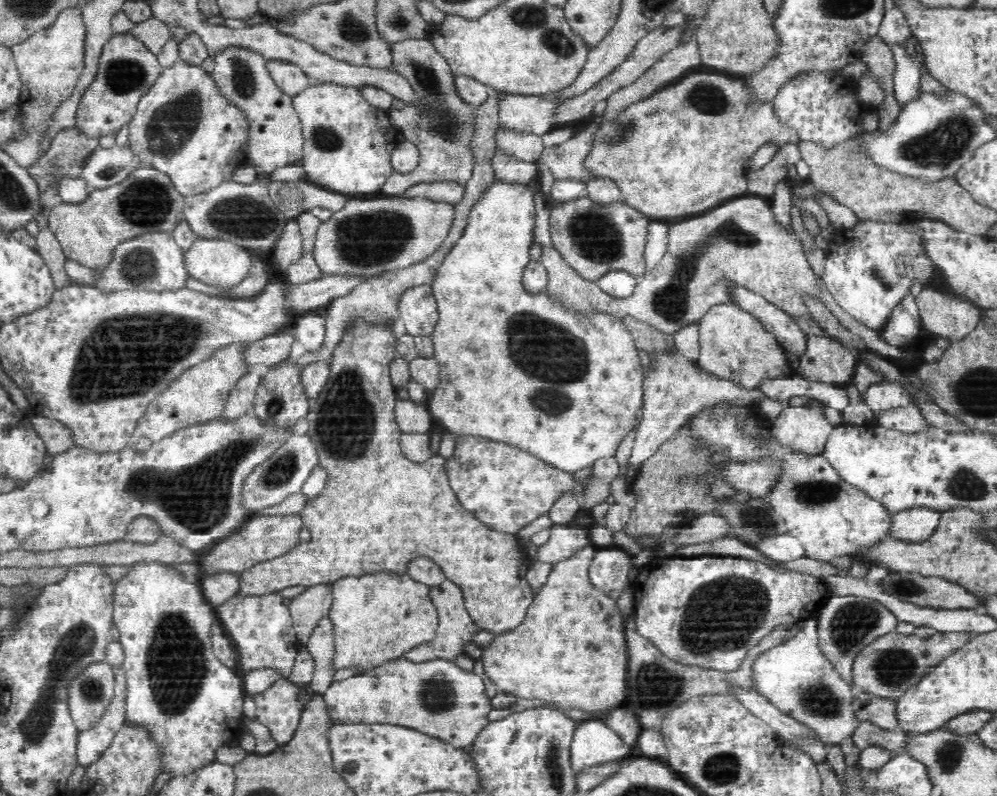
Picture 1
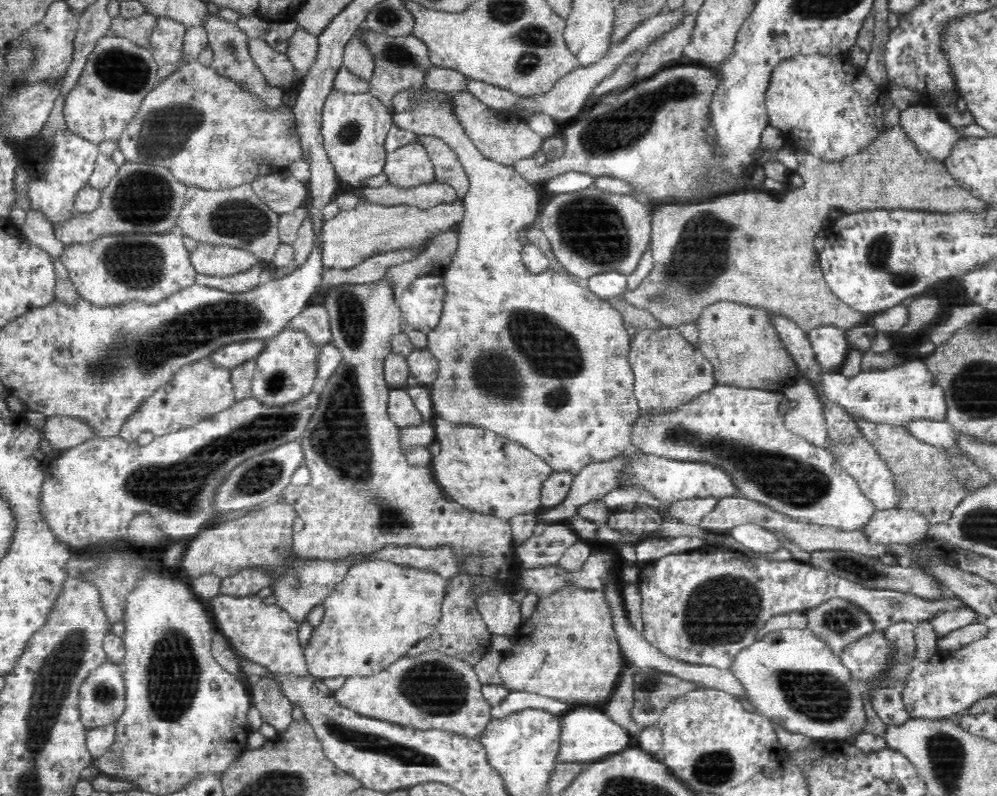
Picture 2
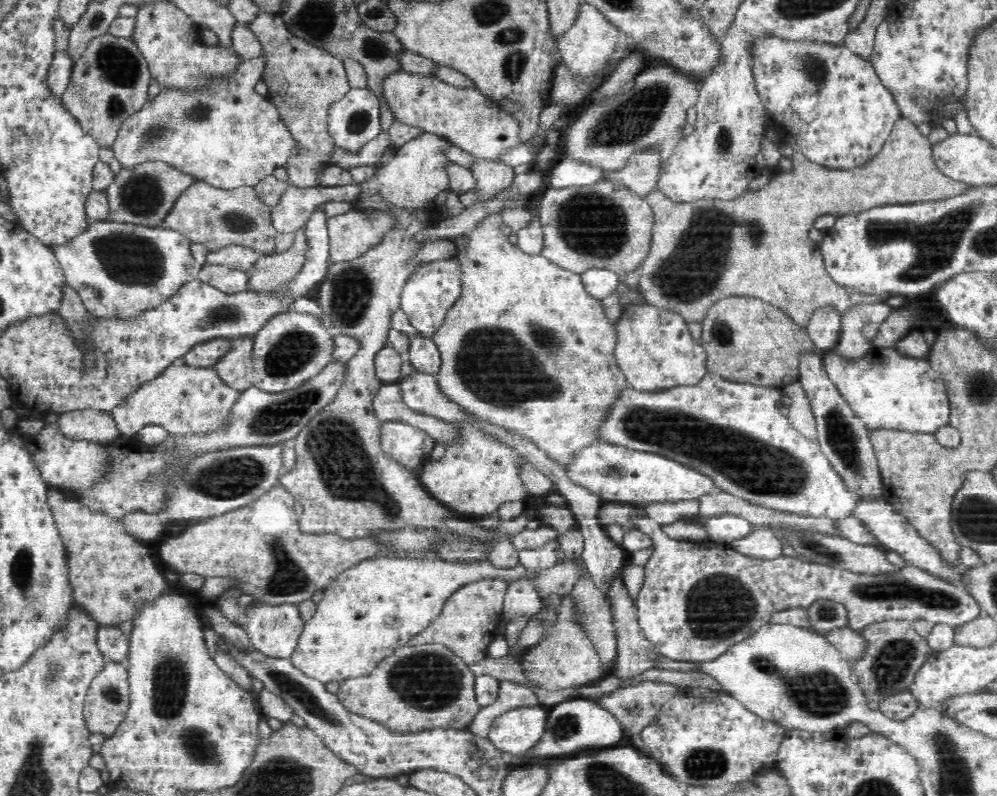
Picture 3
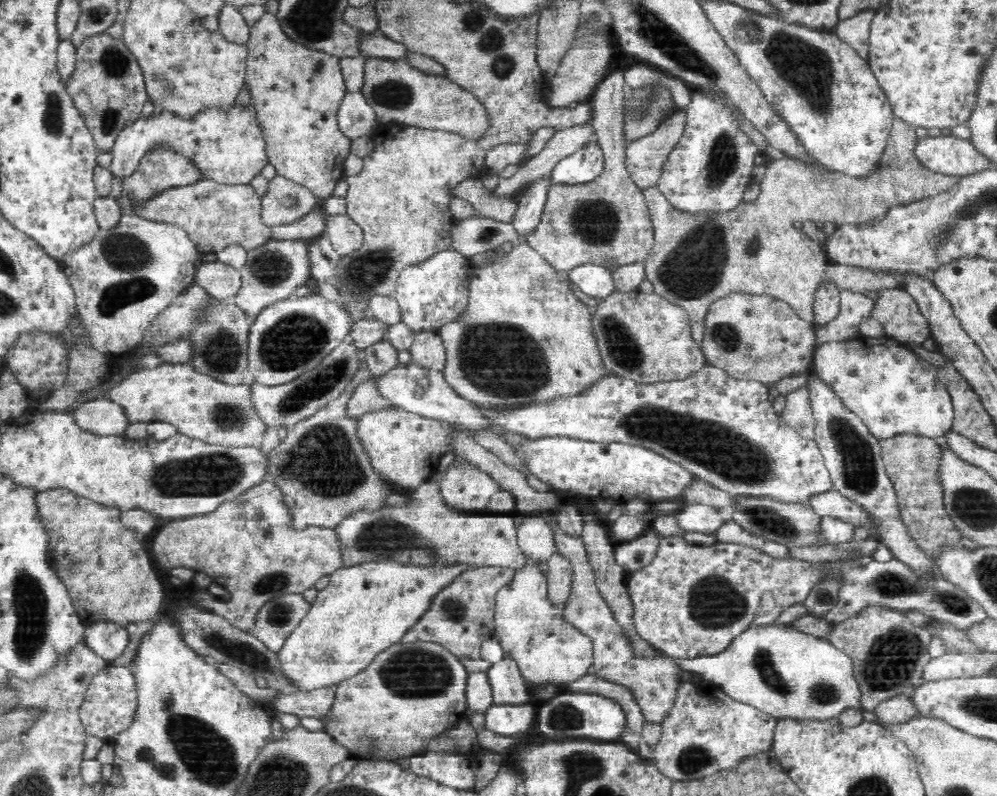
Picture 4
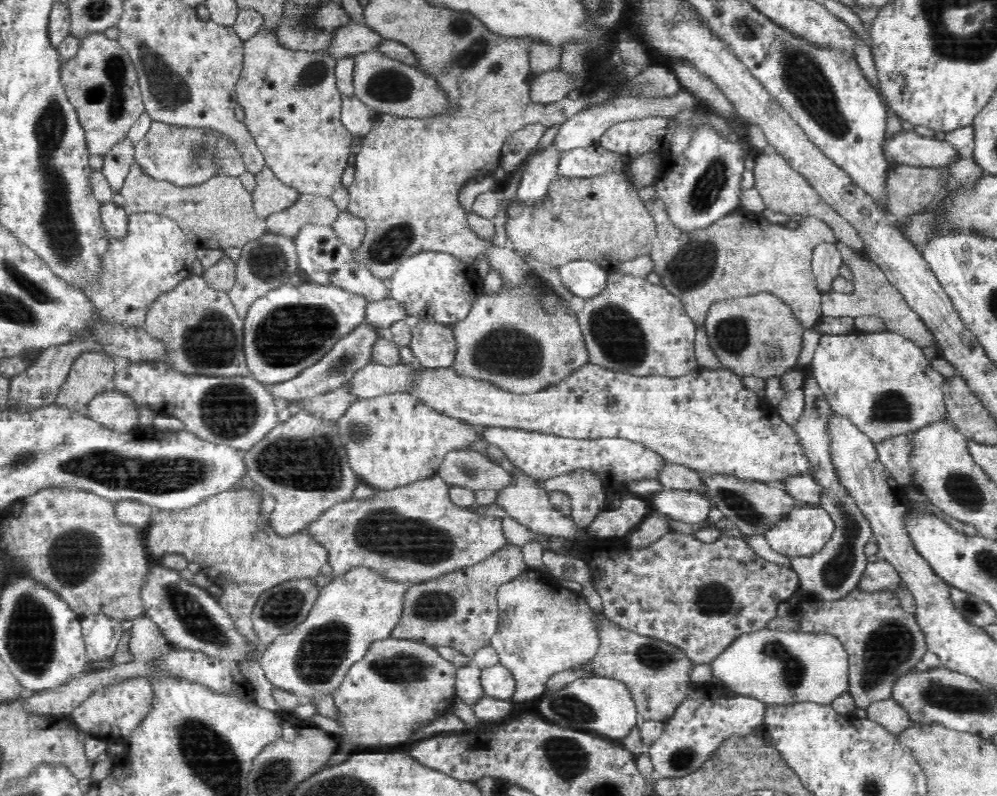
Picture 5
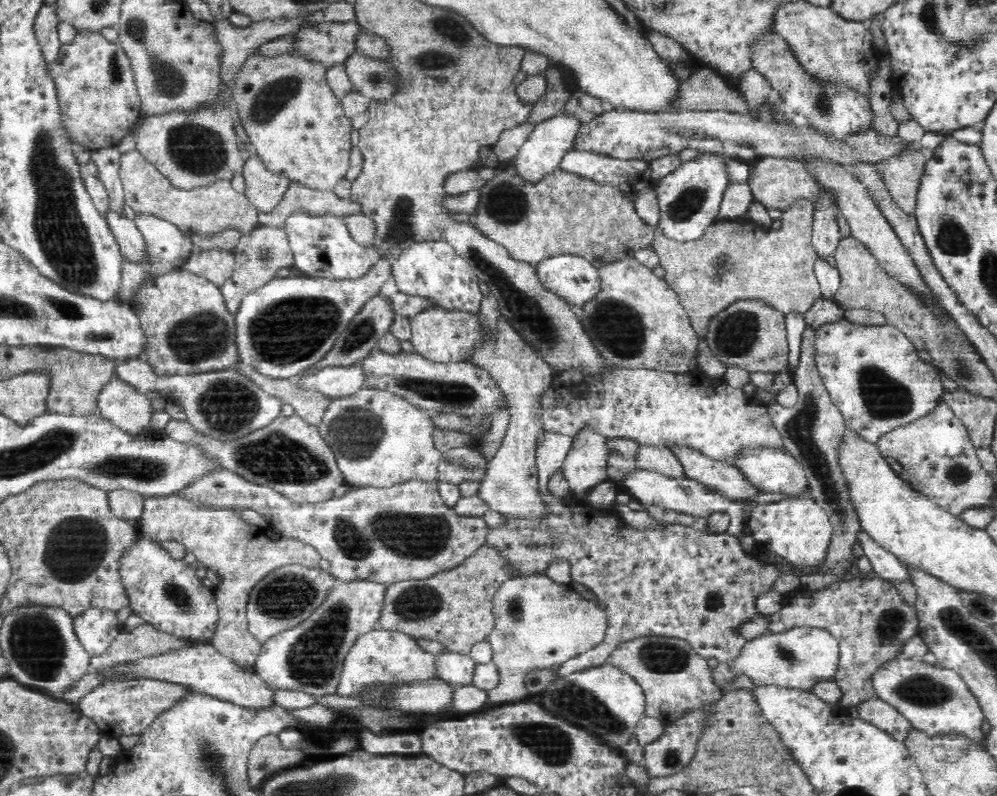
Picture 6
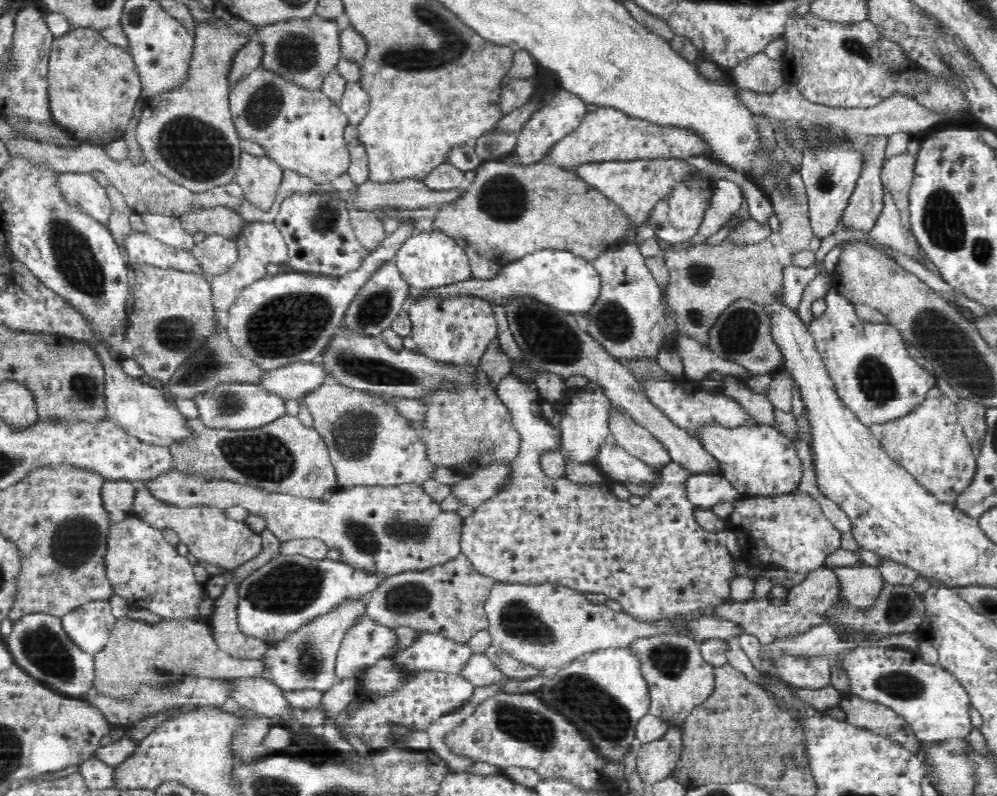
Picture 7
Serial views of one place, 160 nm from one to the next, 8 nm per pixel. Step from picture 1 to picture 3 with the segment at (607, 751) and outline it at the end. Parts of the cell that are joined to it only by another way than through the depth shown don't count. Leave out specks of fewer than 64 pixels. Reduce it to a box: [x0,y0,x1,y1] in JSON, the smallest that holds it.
[528,698,622,762]

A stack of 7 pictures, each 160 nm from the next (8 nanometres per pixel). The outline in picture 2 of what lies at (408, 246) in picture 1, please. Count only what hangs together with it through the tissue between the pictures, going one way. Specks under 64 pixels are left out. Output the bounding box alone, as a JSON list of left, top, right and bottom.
[319,198,464,269]

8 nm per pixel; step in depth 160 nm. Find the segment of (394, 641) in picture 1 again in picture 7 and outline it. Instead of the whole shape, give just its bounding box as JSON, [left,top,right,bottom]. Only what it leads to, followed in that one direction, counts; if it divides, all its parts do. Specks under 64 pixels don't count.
[263,593,371,692]

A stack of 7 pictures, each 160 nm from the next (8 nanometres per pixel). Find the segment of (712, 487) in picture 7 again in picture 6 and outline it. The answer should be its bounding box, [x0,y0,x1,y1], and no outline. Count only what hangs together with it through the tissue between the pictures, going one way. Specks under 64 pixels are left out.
[621,467,786,537]

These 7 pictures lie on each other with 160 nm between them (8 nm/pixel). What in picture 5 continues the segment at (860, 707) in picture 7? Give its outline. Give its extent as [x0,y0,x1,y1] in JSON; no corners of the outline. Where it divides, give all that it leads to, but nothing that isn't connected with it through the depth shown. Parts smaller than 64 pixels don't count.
[865,698,915,735]

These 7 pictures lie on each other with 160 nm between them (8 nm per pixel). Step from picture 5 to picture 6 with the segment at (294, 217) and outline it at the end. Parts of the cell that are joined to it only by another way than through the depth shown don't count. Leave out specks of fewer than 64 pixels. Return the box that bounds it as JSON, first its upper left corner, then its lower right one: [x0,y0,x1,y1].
[258,180,362,228]

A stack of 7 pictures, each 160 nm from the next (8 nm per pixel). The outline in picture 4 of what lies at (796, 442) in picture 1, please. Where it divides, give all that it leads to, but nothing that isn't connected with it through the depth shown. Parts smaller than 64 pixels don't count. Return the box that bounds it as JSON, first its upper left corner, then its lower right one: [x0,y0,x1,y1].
[781,386,815,440]

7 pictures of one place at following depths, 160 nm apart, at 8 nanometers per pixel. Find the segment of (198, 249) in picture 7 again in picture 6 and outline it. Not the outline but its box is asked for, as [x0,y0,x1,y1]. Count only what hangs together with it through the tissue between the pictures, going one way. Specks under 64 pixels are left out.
[182,249,235,286]

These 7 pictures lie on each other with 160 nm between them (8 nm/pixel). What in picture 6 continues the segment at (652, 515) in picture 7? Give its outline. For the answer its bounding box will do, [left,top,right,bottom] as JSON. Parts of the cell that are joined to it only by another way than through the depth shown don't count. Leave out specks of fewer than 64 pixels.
[485,432,780,678]

